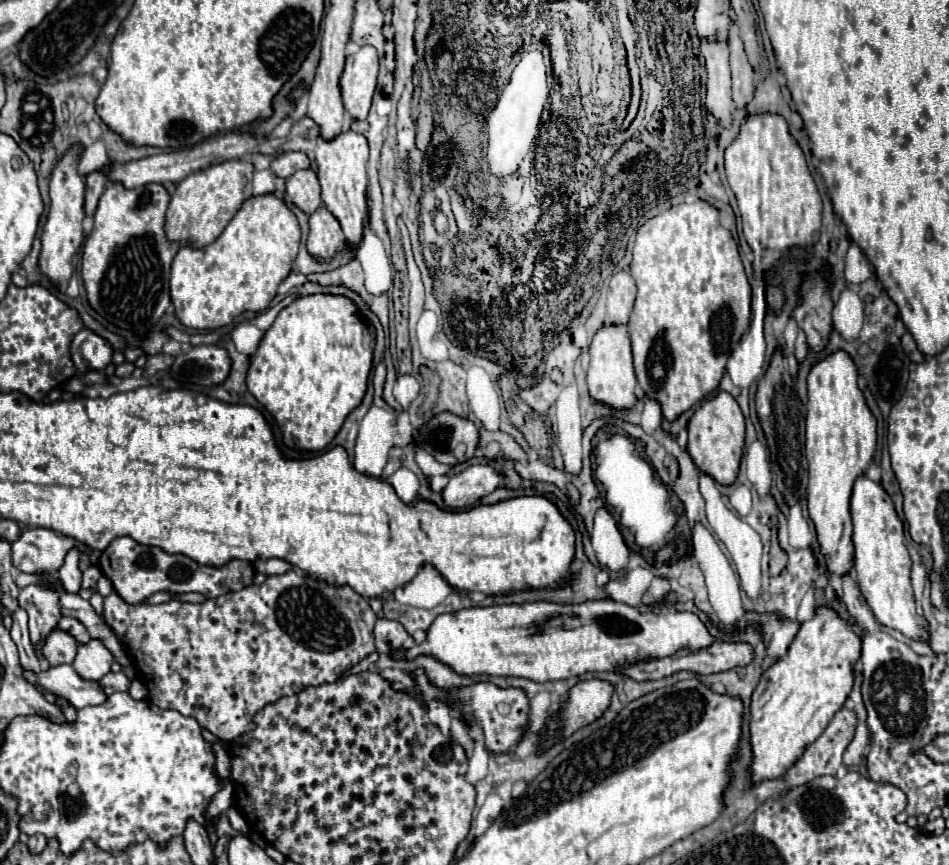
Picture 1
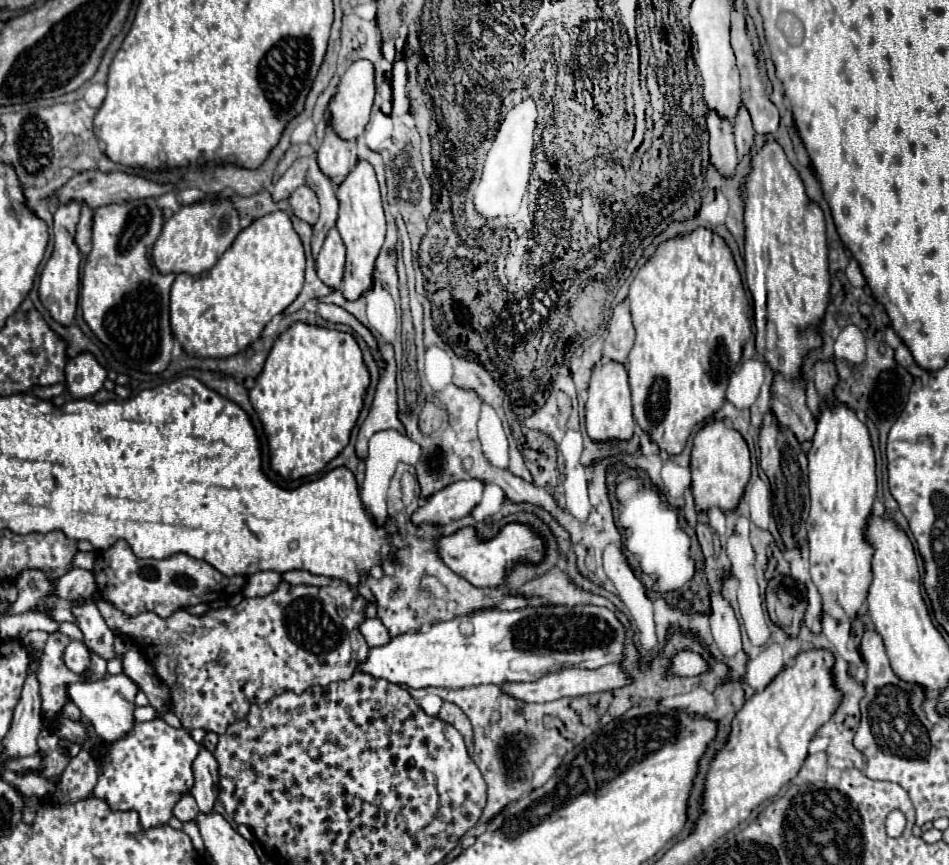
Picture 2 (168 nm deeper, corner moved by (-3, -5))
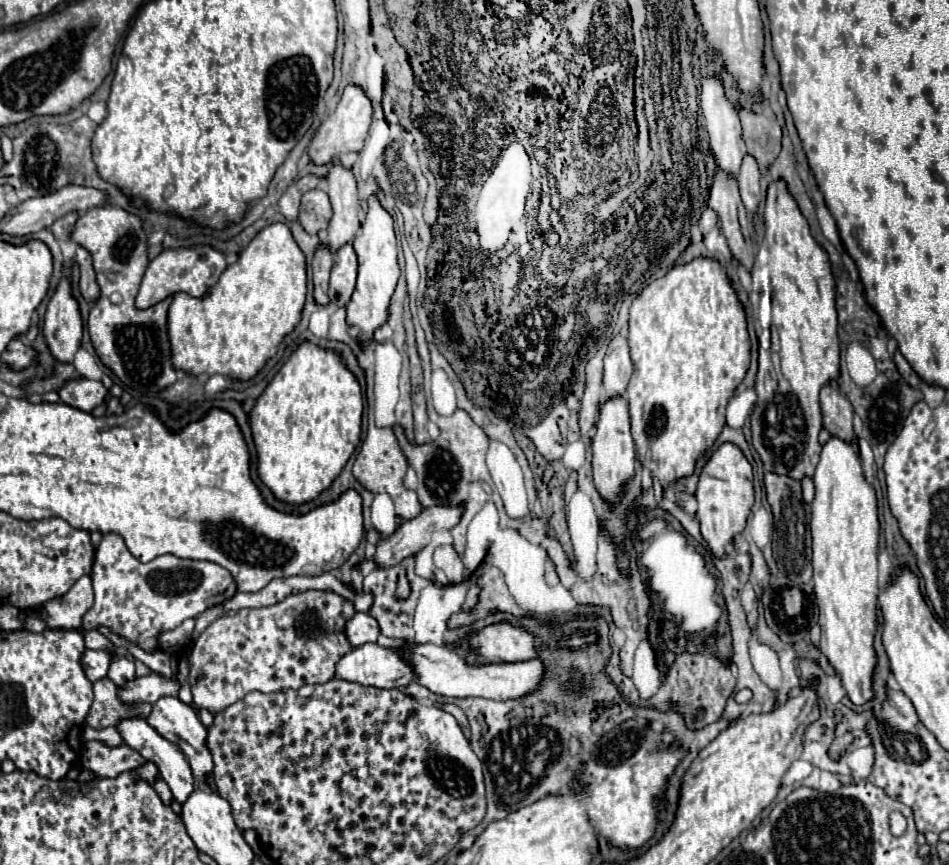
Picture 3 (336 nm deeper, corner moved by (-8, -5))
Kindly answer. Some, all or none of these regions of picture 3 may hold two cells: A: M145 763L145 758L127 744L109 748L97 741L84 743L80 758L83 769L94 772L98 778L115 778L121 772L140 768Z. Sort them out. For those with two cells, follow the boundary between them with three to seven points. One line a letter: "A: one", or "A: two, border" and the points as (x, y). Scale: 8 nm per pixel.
A: one

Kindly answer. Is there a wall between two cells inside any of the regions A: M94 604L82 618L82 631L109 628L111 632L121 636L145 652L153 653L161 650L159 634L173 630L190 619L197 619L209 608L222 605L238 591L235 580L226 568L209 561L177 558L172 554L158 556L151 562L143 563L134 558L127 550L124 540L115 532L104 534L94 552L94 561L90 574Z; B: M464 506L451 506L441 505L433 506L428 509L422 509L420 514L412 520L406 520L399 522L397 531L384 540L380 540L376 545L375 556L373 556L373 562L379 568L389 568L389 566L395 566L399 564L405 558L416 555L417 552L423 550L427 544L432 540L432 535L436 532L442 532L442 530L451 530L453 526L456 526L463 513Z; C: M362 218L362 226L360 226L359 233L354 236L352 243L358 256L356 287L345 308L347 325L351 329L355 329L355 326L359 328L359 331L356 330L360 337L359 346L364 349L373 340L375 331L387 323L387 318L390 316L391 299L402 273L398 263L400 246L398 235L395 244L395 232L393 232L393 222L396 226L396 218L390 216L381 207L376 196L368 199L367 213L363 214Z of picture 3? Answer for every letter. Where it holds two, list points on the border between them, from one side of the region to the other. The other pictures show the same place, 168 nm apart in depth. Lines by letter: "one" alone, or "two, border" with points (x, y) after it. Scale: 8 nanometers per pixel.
A: one
B: one
C: one

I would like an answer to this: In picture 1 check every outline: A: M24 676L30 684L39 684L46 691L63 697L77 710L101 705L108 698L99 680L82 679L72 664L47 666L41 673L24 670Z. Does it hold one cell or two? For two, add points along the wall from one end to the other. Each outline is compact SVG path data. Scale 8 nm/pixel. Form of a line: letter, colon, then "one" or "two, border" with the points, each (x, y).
A: one

